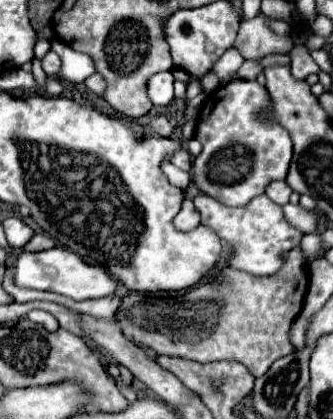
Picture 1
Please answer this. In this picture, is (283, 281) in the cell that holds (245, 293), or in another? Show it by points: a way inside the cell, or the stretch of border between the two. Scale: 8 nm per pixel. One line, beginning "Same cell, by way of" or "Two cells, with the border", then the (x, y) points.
Same cell, by way of (264, 290)

